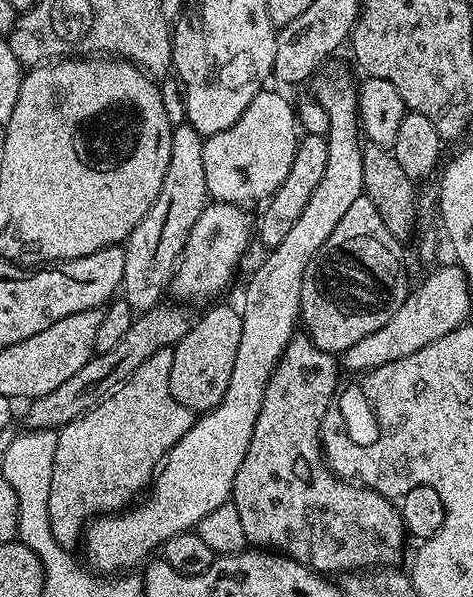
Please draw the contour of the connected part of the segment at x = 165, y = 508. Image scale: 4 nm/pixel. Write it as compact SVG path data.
M336 80L334 87L338 91L330 91L322 99L327 113L330 114L330 131L328 130L326 135L328 169L324 169L324 177L320 185L316 185L312 197L308 197L296 225L288 229L288 237L284 237L284 241L280 241L280 245L269 252L270 263L260 264L246 287L246 307L241 308L240 349L236 353L236 365L232 365L232 381L228 381L228 393L224 393L224 401L220 401L220 405L199 414L194 420L192 429L188 429L188 433L184 433L184 437L180 437L177 445L166 454L148 488L148 494L145 496L147 499L139 507L127 506L121 513L101 516L87 526L84 532L87 559L85 562L95 572L126 573L134 569L137 563L145 564L162 544L168 541L168 537L176 537L181 531L197 528L199 521L208 517L212 509L220 509L220 505L224 505L231 498L236 481L236 469L240 469L240 461L244 461L244 453L248 453L248 445L252 441L252 429L256 425L256 417L260 413L260 405L264 399L264 389L284 349L296 334L294 325L296 327L299 324L302 310L300 285L304 281L304 269L308 269L308 265L314 262L320 245L328 241L332 229L340 225L340 220L355 203L356 197L364 193L363 142L356 126L356 103L351 96L349 99L342 92L346 87L344 80Z

